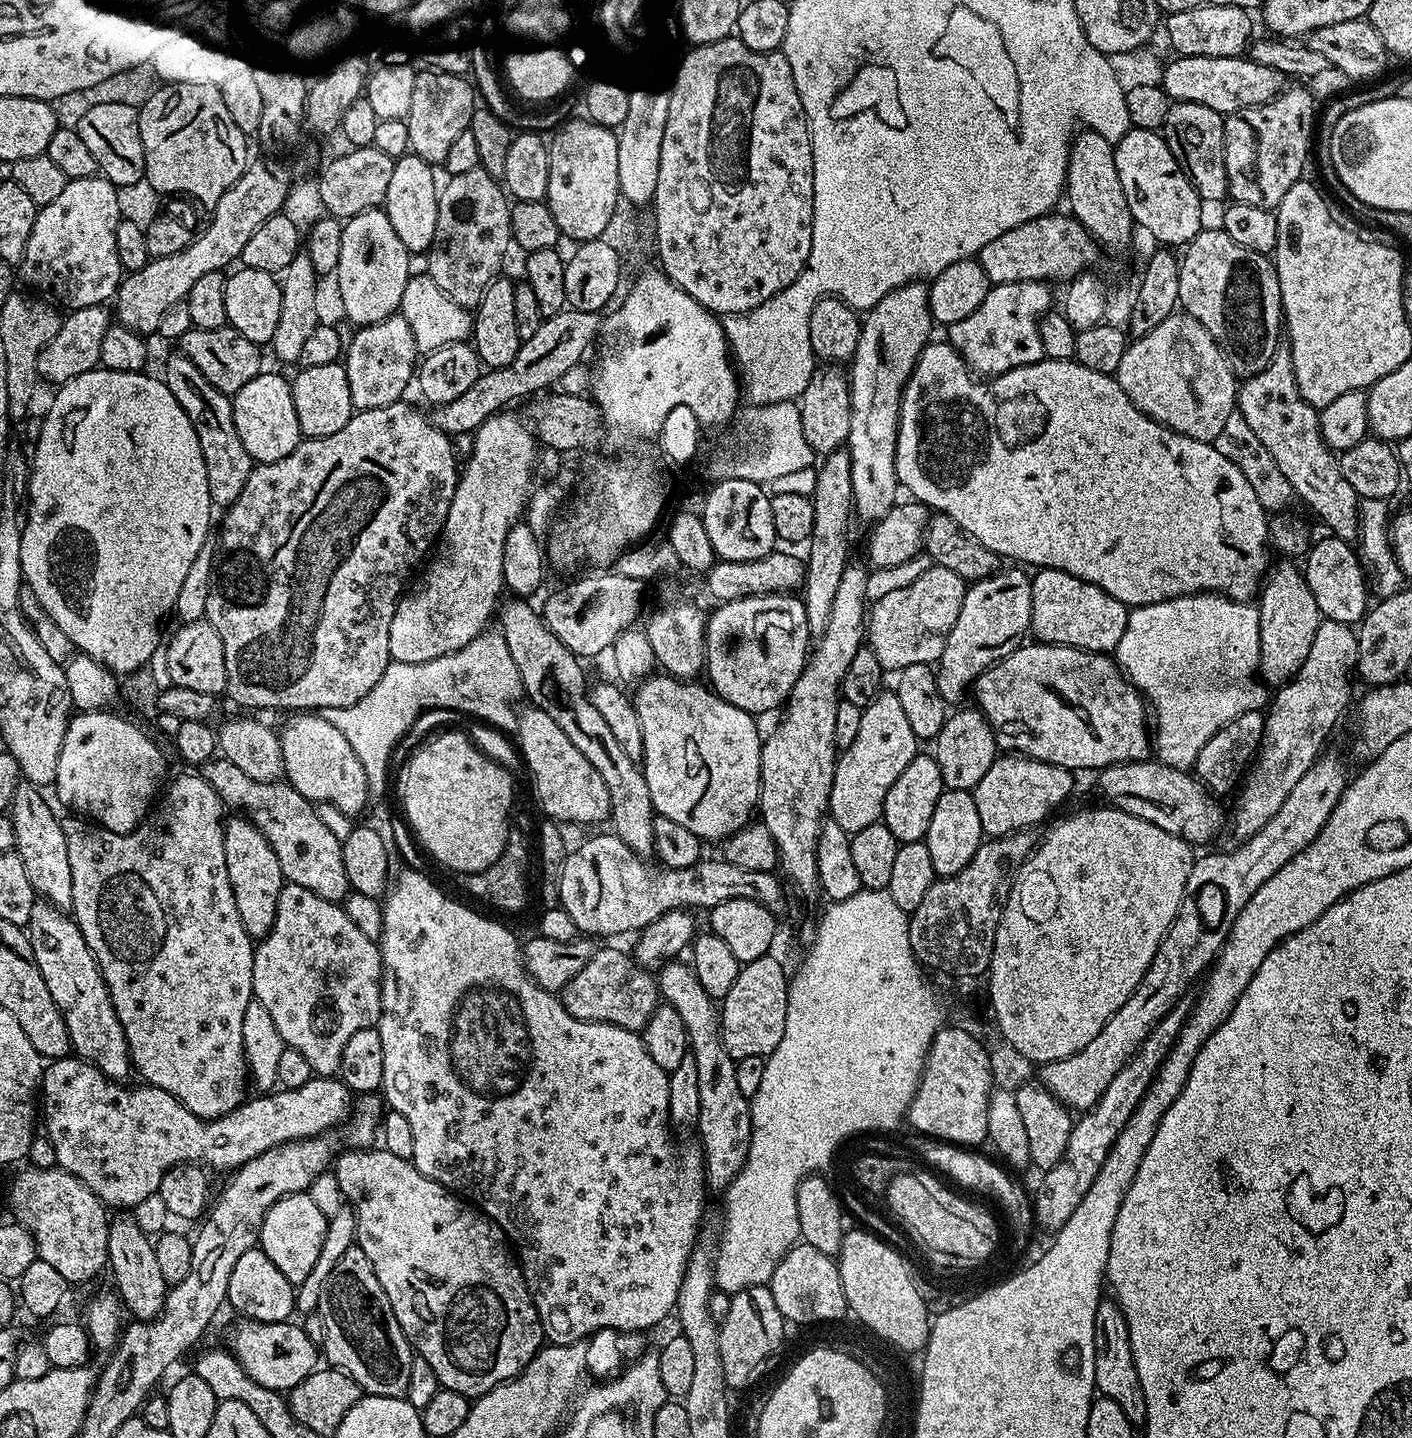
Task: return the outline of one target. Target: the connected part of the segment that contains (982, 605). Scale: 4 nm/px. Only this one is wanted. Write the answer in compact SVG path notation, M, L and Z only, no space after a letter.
M1008 567L967 585L962 610L958 610L958 622L954 622L954 630L950 630L946 638L946 650L942 650L936 668L940 693L950 706L959 705L959 700L967 692L969 695L976 679L987 668L993 668L1002 658L1021 647L1029 635L1032 626L1032 576L1024 573L1027 571L1023 567Z

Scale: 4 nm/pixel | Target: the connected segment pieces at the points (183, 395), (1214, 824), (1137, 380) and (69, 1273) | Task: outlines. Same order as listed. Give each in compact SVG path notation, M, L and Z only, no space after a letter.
M175 355L165 362L162 379L170 394L178 398L178 406L186 410L194 426L194 434L198 434L198 446L202 446L202 462L206 462L206 486L210 486L213 505L217 509L226 510L245 489L254 462L250 454L246 454L246 446L242 446L238 430L234 430L234 414L229 393L220 392L210 386L210 382L202 378L202 370L198 370L198 366L194 366L188 356Z
M1149 758L1135 760L1129 764L1112 764L1108 768L1099 769L1098 776L1100 776L1100 792L1108 799L1105 801L1111 807L1126 814L1134 814L1134 818L1146 818L1146 822L1154 822L1154 826L1182 837L1193 846L1214 839L1219 834L1220 827L1226 824L1226 816L1224 820L1224 812L1218 802L1220 800L1191 771L1161 764L1159 759Z
M1183 310L1173 312L1166 322L1158 322L1150 334L1135 337L1129 343L1126 354L1122 354L1122 362L1118 362L1118 370L1114 375L1118 386L1126 390L1130 402L1134 402L1138 410L1159 424L1165 424L1195 440L1213 442L1221 433L1226 418L1238 408L1238 377L1232 373L1227 356L1214 342L1214 338L1210 338L1206 326Z
M51 1166L52 1168L28 1168L25 1172L20 1172L16 1176L16 1181L12 1184L12 1200L16 1204L20 1204L20 1216L25 1228L32 1234L32 1241L36 1244L36 1254L39 1259L50 1262L50 1266L54 1266L54 1270L58 1270L58 1274L62 1274L62 1278L66 1278L69 1285L84 1284L87 1280L92 1280L100 1271L108 1268L108 1226L110 1223L110 1212L106 1205L91 1192L78 1178L74 1178L74 1174L65 1172L59 1166Z

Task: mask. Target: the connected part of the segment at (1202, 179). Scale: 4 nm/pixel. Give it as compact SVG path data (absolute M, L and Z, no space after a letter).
M1178 100L1169 103L1162 135L1170 146L1170 154L1174 154L1174 158L1190 178L1201 201L1220 200L1228 196L1226 138L1224 116L1221 113L1210 110L1210 106L1202 106L1198 102Z

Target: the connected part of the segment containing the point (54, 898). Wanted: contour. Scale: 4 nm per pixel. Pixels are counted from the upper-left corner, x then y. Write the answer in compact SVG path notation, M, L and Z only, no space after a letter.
M21 782L17 784L12 798L10 815L14 826L15 851L22 858L26 866L26 878L30 878L30 886L36 891L37 897L50 901L56 908L65 910L72 907L72 891L74 890L74 878L70 878L70 854L66 850L66 834L64 825L52 813L50 805L44 801L44 796L35 784Z

